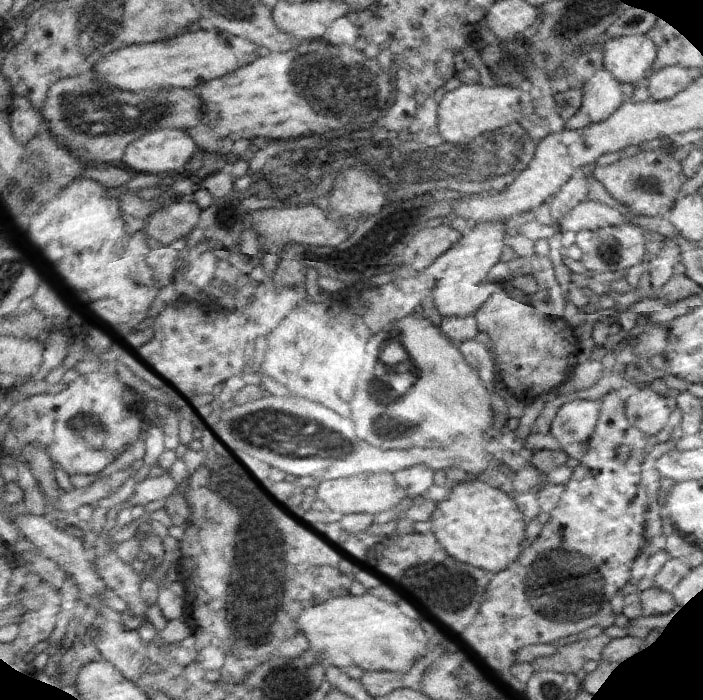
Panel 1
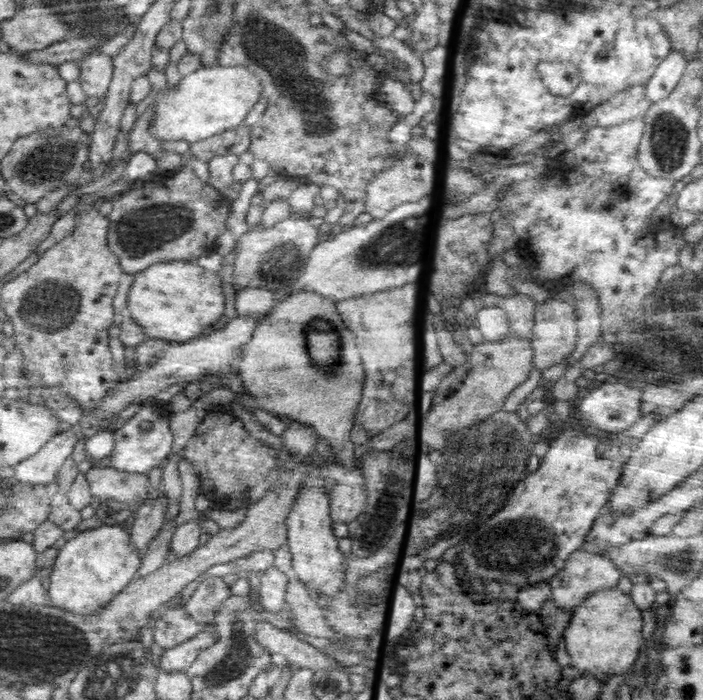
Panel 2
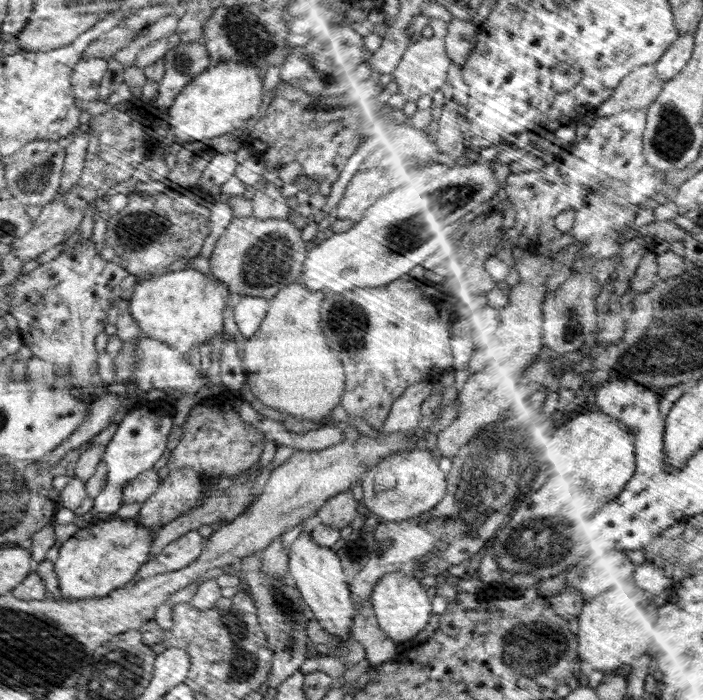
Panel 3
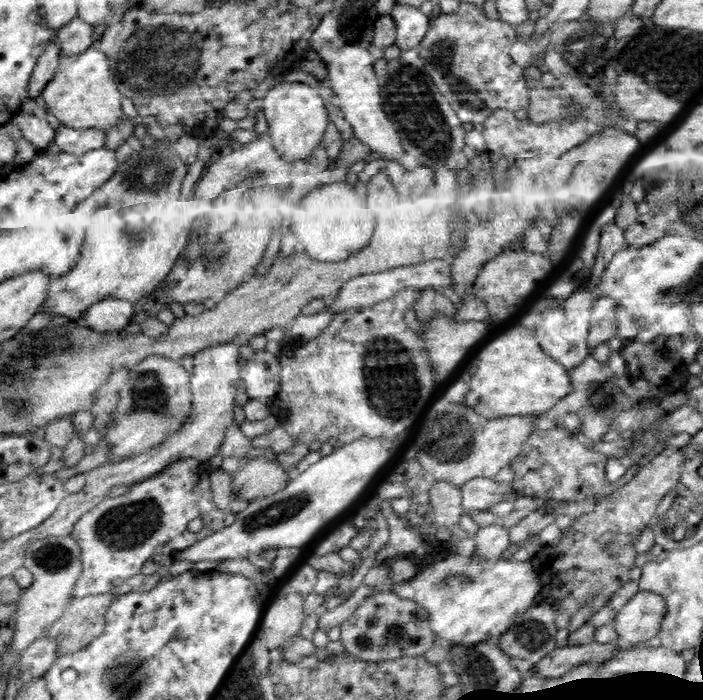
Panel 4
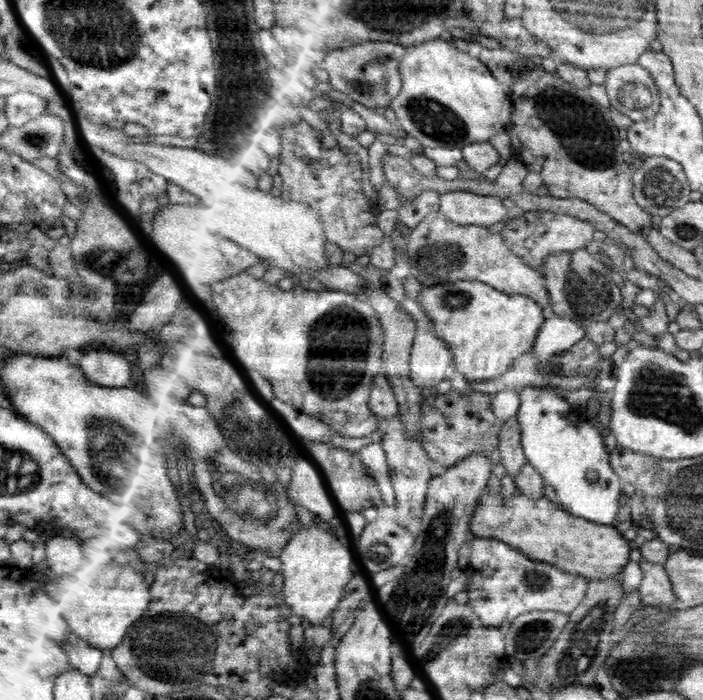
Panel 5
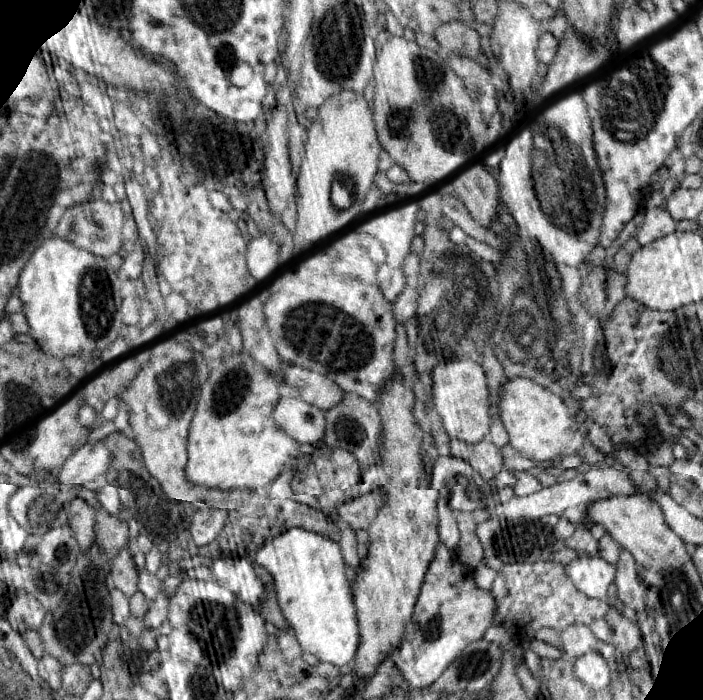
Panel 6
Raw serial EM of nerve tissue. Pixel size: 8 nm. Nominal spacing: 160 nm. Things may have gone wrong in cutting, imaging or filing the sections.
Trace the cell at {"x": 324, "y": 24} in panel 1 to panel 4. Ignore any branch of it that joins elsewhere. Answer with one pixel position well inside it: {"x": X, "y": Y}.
{"x": 74, "y": 141}

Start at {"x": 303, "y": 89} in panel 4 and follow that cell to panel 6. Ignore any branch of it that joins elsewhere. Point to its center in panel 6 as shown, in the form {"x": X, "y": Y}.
{"x": 539, "y": 425}

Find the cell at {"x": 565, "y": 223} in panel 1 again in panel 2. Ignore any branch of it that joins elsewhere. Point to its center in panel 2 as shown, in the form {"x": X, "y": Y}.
{"x": 178, "y": 658}

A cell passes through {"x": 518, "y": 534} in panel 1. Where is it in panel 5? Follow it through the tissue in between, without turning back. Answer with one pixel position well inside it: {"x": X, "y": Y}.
{"x": 487, "y": 330}

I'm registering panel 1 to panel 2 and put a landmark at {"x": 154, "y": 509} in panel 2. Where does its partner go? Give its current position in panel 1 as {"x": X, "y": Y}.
{"x": 615, "y": 359}

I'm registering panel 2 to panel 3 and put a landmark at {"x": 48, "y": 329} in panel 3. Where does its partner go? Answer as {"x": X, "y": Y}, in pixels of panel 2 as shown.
{"x": 51, "y": 325}

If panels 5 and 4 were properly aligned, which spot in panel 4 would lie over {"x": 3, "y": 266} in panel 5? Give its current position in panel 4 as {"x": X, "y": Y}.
{"x": 15, "y": 425}

